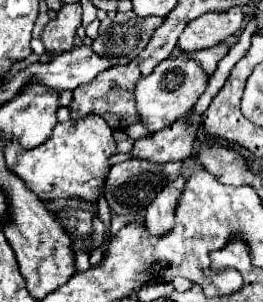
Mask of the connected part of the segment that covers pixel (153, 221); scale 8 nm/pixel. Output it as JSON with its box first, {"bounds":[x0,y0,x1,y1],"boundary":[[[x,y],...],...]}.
{"bounds":[144,176,186,236],"boundary":[[[184,176],[176,178],[174,182],[168,182],[164,190],[160,190],[160,194],[146,208],[144,222],[154,236],[162,236],[174,226],[174,208],[176,208],[178,196],[184,190],[184,184],[186,184]]]}

